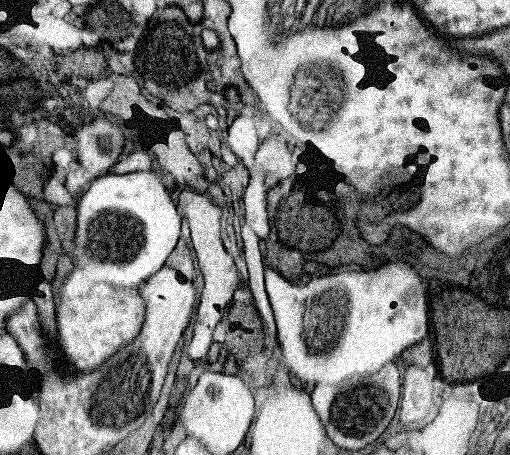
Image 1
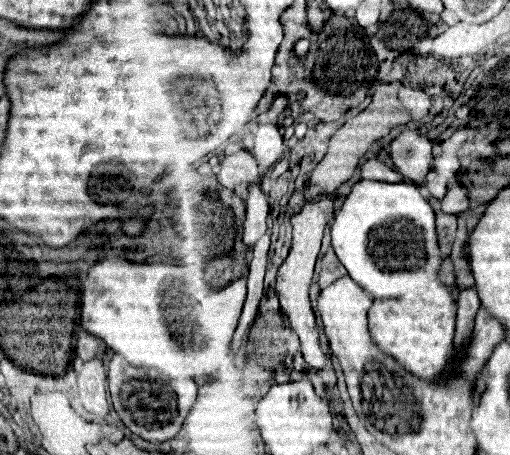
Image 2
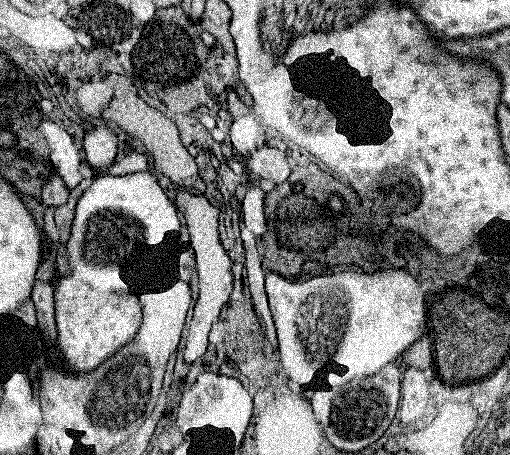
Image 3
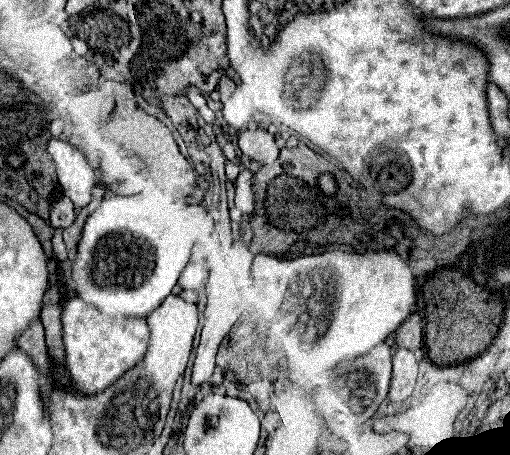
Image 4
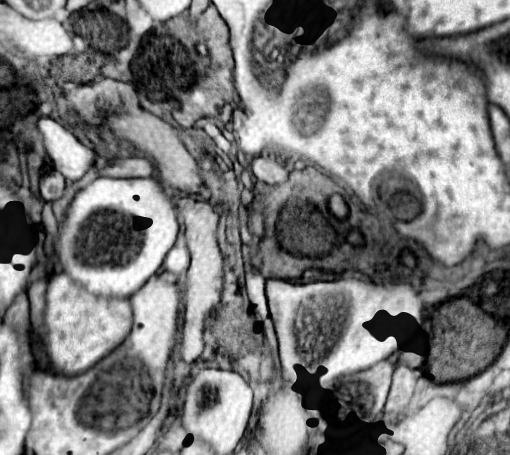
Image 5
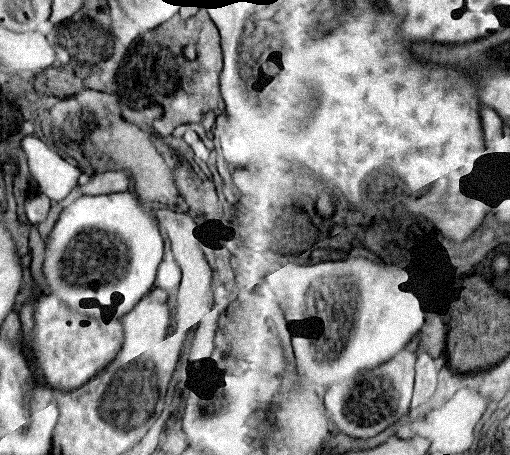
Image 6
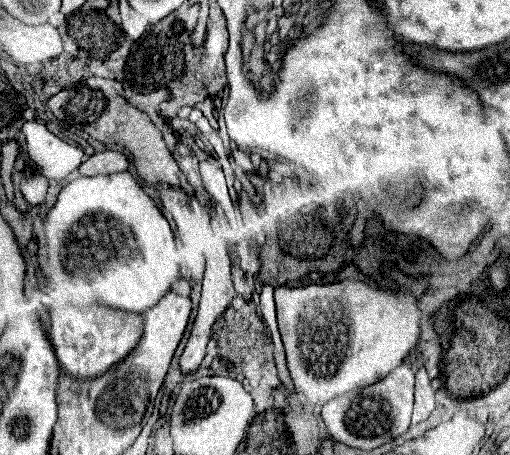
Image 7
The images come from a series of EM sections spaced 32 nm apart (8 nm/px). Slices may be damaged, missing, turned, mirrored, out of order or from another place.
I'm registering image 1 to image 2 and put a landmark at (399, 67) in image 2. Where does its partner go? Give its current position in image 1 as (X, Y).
(112, 59)

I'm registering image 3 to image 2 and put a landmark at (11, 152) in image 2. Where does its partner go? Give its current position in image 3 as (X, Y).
(496, 160)

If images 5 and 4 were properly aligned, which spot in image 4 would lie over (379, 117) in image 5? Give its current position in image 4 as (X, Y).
(375, 93)

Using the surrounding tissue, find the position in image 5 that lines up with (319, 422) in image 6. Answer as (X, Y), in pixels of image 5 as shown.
(299, 424)

